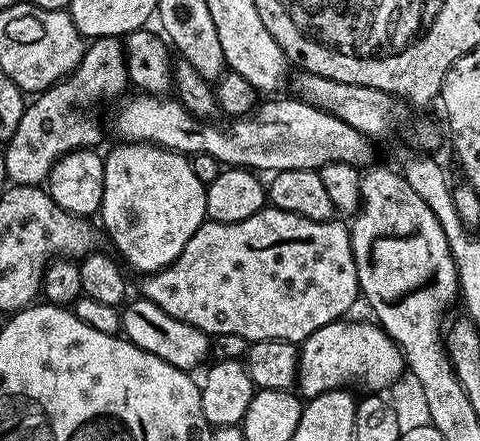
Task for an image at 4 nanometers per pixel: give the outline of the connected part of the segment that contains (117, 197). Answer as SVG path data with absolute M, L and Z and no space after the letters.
M118 143L118 146L104 157L104 199L102 200L102 208L100 210L100 218L102 217L102 225L106 228L106 233L110 236L112 244L118 248L117 256L123 262L127 261L134 269L139 269L139 274L154 273L157 269L168 267L180 255L180 251L184 251L184 243L188 243L188 239L192 239L192 235L196 235L196 231L202 226L202 222L207 220L206 215L206 186L200 183L200 179L196 179L195 173L190 166L190 157L181 153L176 153L172 149L163 149L160 145L151 145L149 143Z

